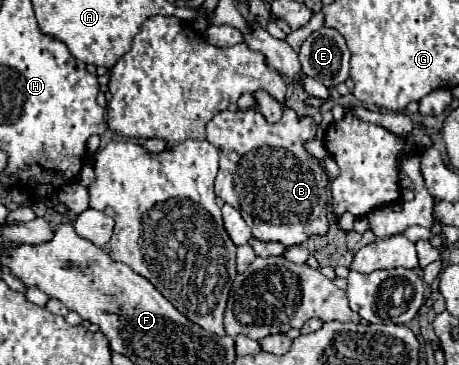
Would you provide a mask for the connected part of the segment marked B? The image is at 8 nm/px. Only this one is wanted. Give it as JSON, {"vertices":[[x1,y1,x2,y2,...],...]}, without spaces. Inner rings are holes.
{"vertices":[[255,109,247,111,221,111,207,123,207,141,219,151,219,175,215,179,215,193,235,207,245,223,251,227,253,237,259,241,279,241,285,245,299,245,311,235,327,233,327,171,323,163,309,155,303,149,303,143,313,139,317,131,317,123,311,117,299,119,293,109,283,111,279,123,271,125,263,119,263,115]]}

